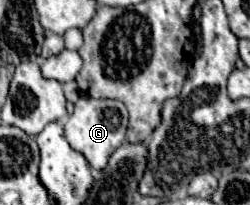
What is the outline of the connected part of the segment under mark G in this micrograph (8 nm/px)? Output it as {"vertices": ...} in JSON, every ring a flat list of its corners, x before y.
{"vertices":[[81,97,75,103,73,113,65,121,65,137,69,145,79,151,93,169,103,169,107,165,107,155,125,141,127,131,127,107,115,99,93,99]]}

